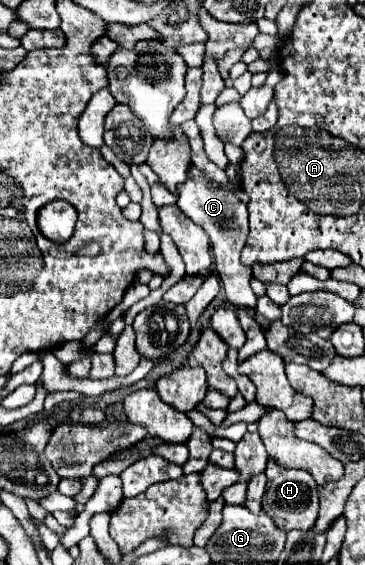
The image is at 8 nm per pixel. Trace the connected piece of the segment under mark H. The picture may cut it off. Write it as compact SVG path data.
M268 460L266 466L266 494L262 500L262 508L266 514L280 526L282 530L310 530L318 520L318 486L314 478L306 470L282 468L276 460Z

